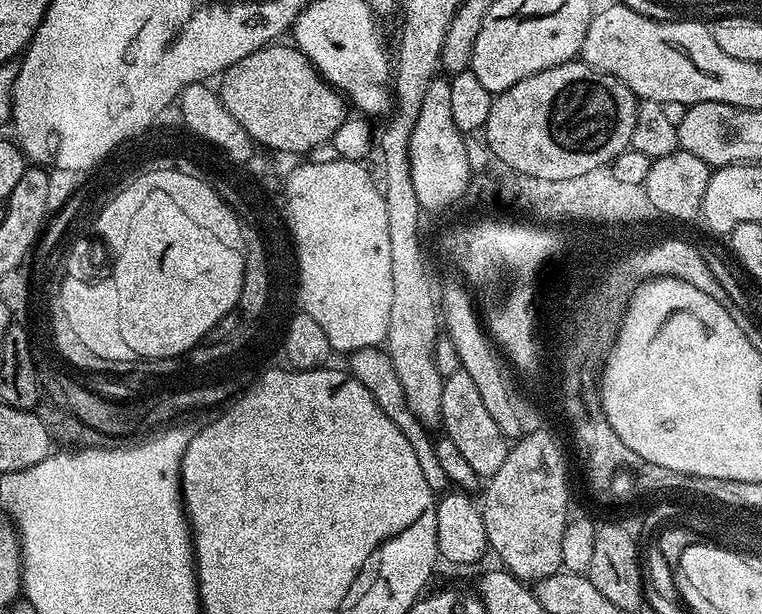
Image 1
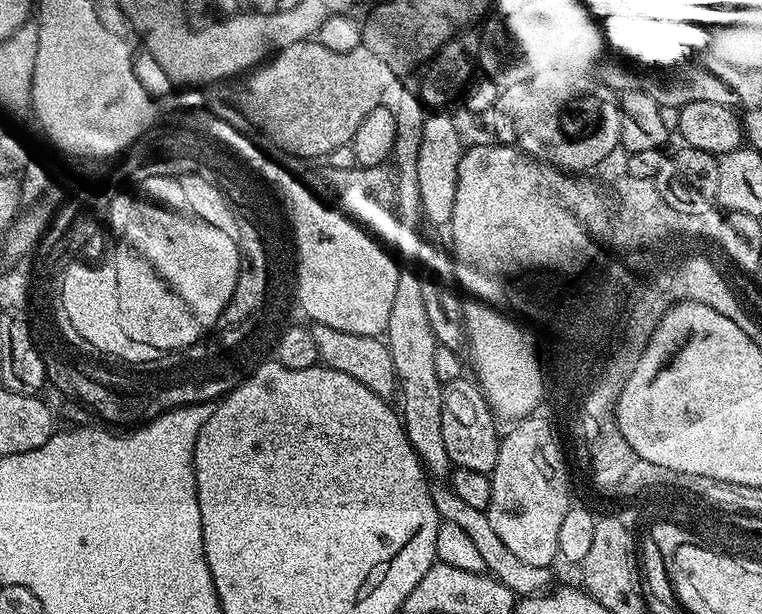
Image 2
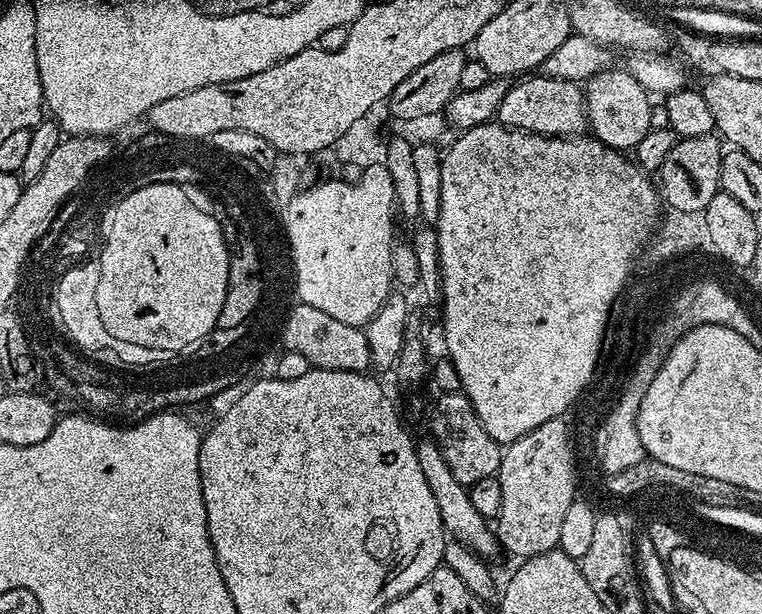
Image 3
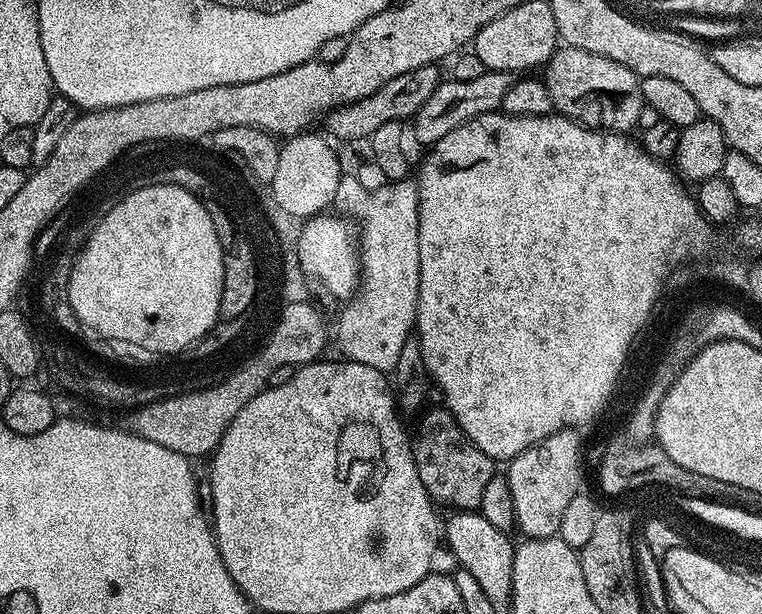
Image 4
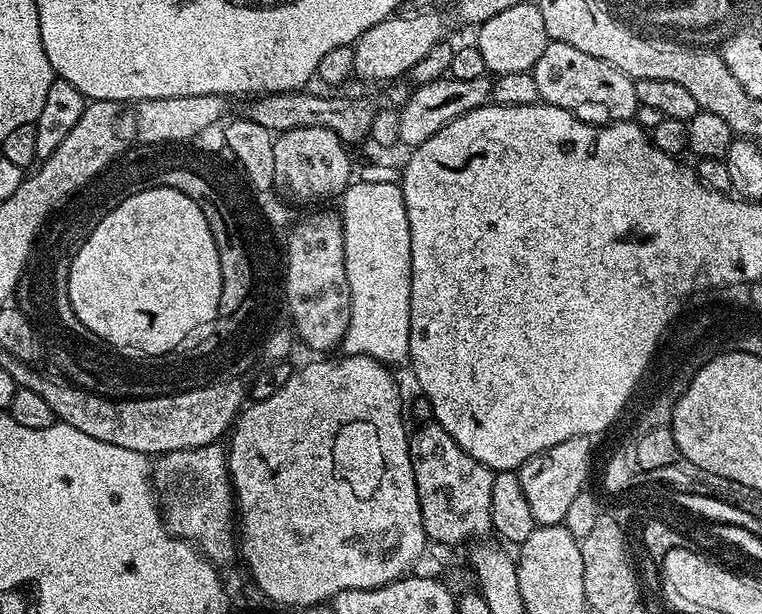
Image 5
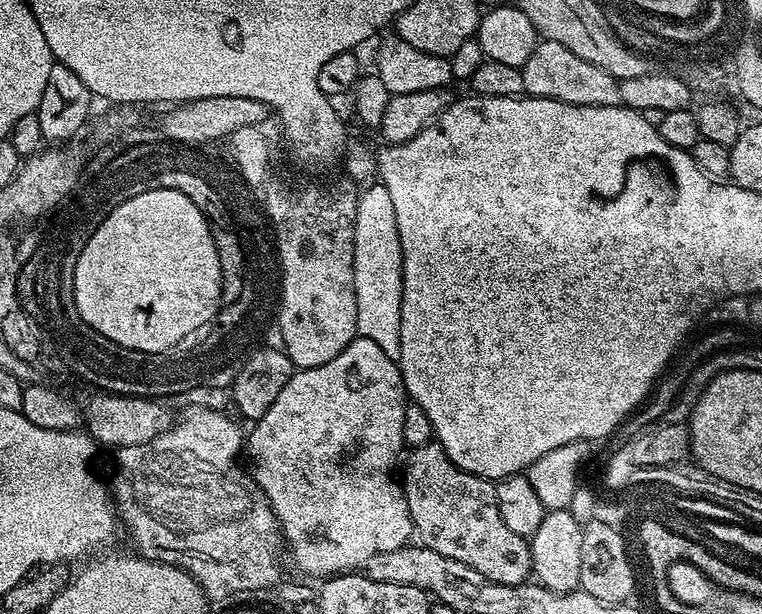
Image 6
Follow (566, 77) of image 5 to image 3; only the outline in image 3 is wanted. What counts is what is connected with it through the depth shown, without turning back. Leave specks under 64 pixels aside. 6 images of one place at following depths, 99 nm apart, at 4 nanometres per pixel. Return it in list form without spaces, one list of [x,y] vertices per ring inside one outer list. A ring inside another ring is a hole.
[[[609,66],[602,72],[589,76],[582,88],[584,108],[588,111],[588,124],[596,139],[617,150],[634,150],[651,130],[650,94],[631,71]],[[593,128],[593,129],[592,129]]]

